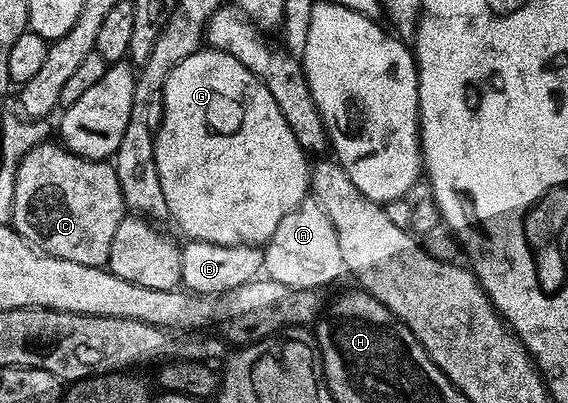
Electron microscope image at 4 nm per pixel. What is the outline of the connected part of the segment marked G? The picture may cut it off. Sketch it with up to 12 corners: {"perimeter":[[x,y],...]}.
{"perimeter":[[170,72],[154,160],[193,242],[263,247],[310,194],[266,84]]}

